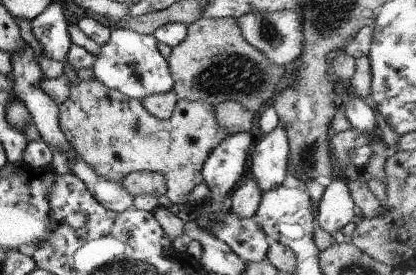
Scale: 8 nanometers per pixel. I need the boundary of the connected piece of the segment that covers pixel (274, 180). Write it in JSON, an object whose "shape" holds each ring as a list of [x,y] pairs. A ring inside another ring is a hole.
{"shape":[[[278,125],[256,145],[252,153],[250,171],[260,191],[270,191],[281,185],[288,172],[288,133],[284,125]]]}

